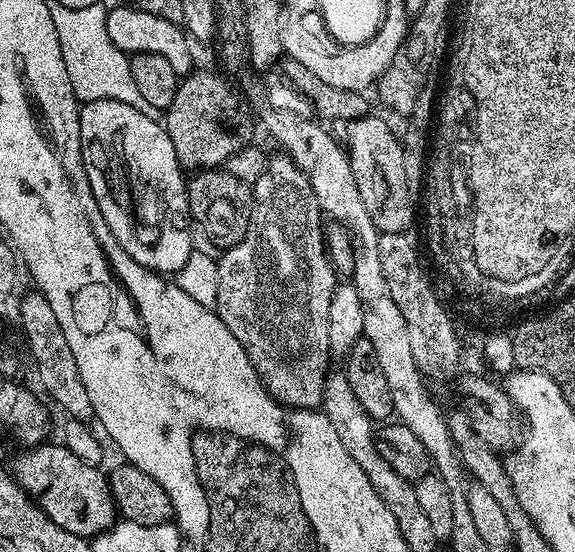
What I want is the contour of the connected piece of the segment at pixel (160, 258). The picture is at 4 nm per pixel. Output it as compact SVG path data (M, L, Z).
M113 98L84 104L79 111L79 134L83 163L107 176L107 185L123 209L132 209L143 225L114 226L121 247L141 267L154 273L178 275L193 251L189 181L173 151L173 139L159 121L146 118L125 103Z

